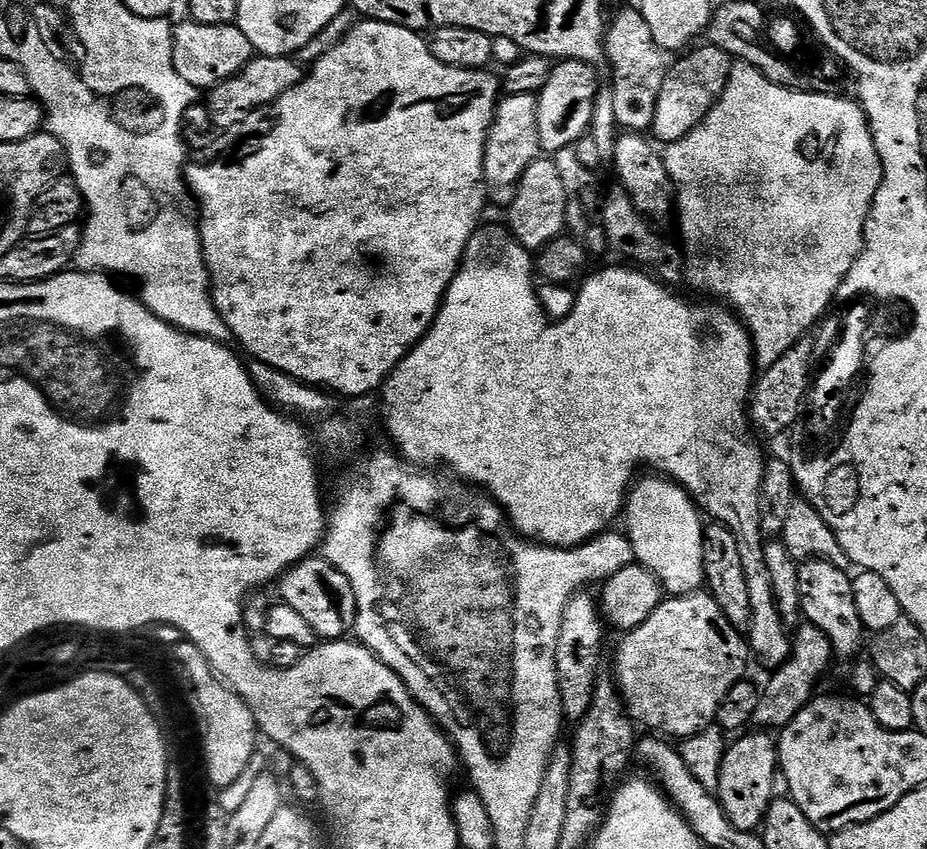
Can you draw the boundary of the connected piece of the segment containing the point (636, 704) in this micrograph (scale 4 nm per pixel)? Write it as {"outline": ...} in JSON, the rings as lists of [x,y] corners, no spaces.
{"outline":[[[706,590],[691,592],[689,596],[674,596],[661,600],[658,610],[654,610],[654,614],[650,614],[650,618],[646,618],[646,622],[642,622],[642,626],[638,626],[633,632],[627,633],[621,640],[624,641],[616,648],[614,679],[617,688],[620,689],[620,695],[624,698],[624,705],[628,707],[628,712],[637,725],[643,726],[645,724],[648,730],[664,738],[693,736],[704,728],[713,727],[718,714],[718,706],[722,706],[722,698],[726,698],[730,686],[734,686],[740,680],[745,679],[747,672],[744,671],[748,668],[748,660],[750,661],[750,645],[742,635],[741,629],[730,626],[730,618],[726,618],[726,614],[722,614],[718,602],[714,602],[714,598]]]}

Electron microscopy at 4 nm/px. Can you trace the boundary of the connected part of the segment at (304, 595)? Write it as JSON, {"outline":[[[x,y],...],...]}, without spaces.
{"outline":[[[309,558],[301,560],[295,568],[280,577],[279,599],[290,610],[297,612],[316,631],[317,637],[324,642],[340,642],[344,636],[356,626],[356,595],[354,586],[350,586],[350,578],[342,574],[329,560]]]}

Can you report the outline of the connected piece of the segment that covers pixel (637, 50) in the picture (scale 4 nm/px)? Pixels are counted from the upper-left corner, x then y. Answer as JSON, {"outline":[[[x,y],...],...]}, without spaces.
{"outline":[[[639,7],[624,8],[613,20],[611,17],[604,38],[604,55],[607,67],[612,67],[610,87],[614,94],[614,114],[618,114],[620,128],[624,132],[647,133],[654,122],[654,110],[658,110],[658,94],[662,94],[662,82],[666,78],[670,64],[669,61],[664,61],[666,53],[658,46],[658,42],[654,42],[654,34],[646,18],[640,13]]]}

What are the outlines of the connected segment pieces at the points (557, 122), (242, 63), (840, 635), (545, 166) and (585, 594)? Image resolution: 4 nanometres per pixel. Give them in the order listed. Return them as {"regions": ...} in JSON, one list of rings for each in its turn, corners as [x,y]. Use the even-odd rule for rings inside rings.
{"regions":[[[[561,60],[552,64],[552,72],[544,79],[540,91],[535,93],[536,109],[538,110],[538,142],[541,153],[553,154],[563,148],[571,148],[578,143],[583,136],[589,135],[596,109],[596,81],[597,72],[591,65],[583,64],[577,60]]],[[[191,22],[177,23],[172,34],[172,53],[174,70],[178,70],[178,74],[186,78],[186,82],[197,90],[215,88],[231,76],[237,76],[254,59],[250,38],[246,38],[246,34],[242,34],[236,24],[202,26]]],[[[825,560],[803,561],[798,574],[798,594],[803,619],[818,626],[818,630],[830,638],[833,653],[837,657],[858,655],[864,644],[866,629],[862,618],[858,618],[858,605],[854,603],[852,576]]],[[[552,158],[535,160],[522,174],[522,178],[516,184],[516,191],[507,205],[507,227],[513,236],[524,248],[539,250],[557,238],[565,231],[566,225],[566,199],[565,189]],[[509,207],[509,208],[508,208]]],[[[577,591],[566,602],[566,610],[562,610],[562,626],[558,626],[558,650],[556,651],[556,673],[560,695],[560,705],[564,711],[564,719],[578,722],[590,710],[590,702],[594,702],[594,686],[596,679],[602,675],[600,659],[604,656],[604,632],[606,621],[600,614],[600,605],[591,591]]]]}

